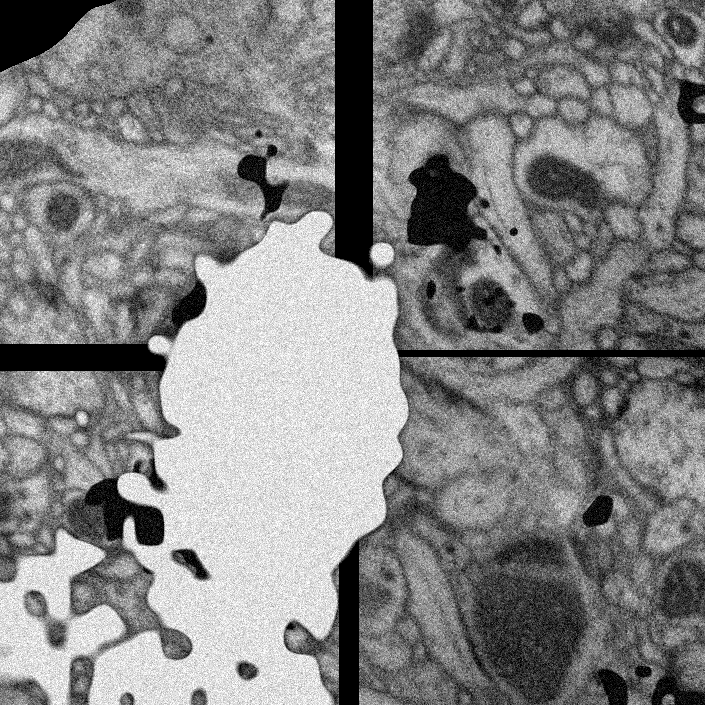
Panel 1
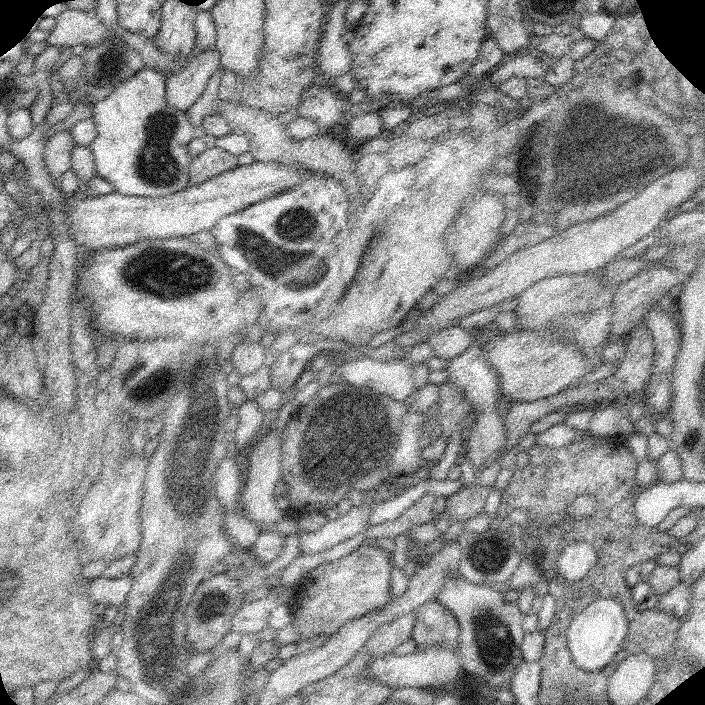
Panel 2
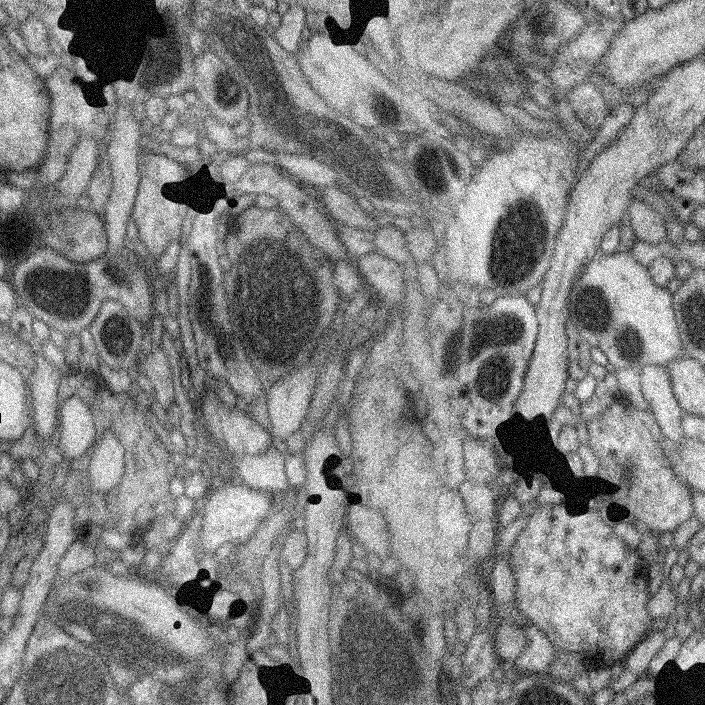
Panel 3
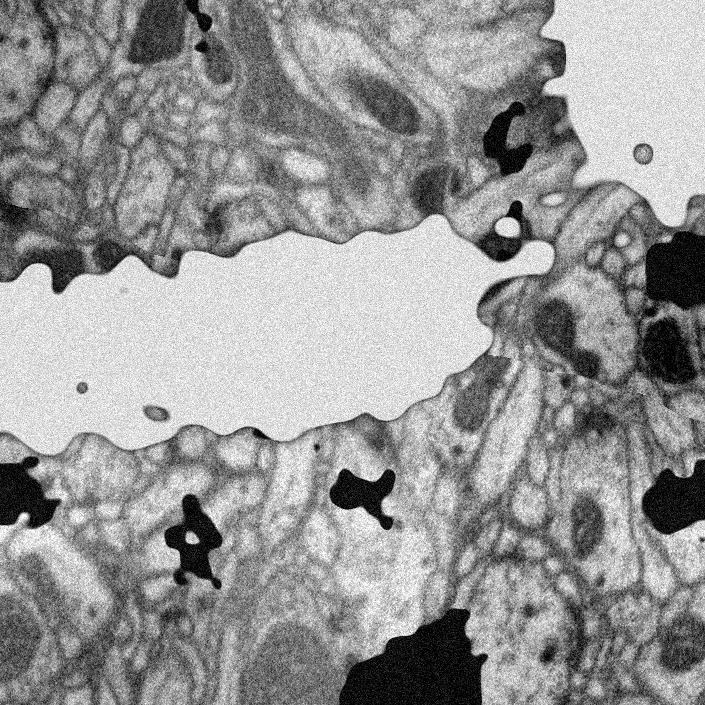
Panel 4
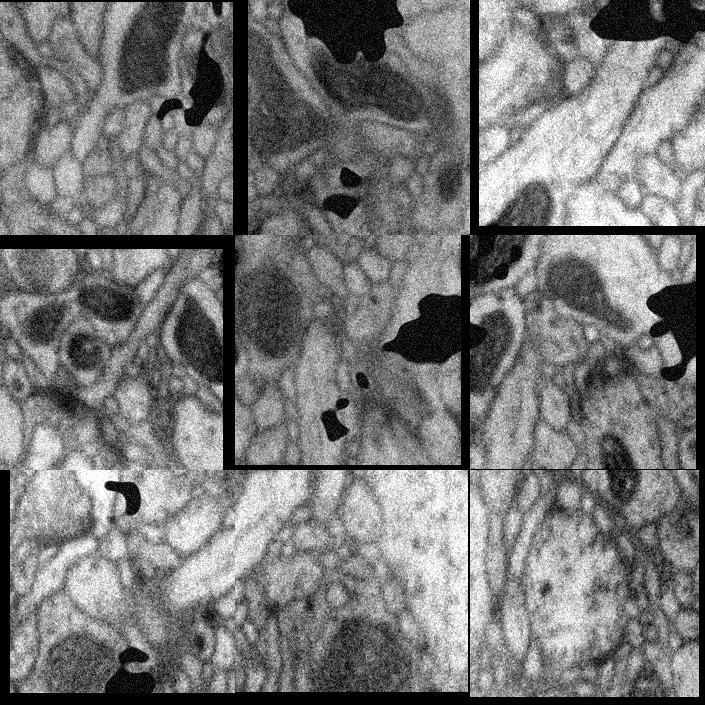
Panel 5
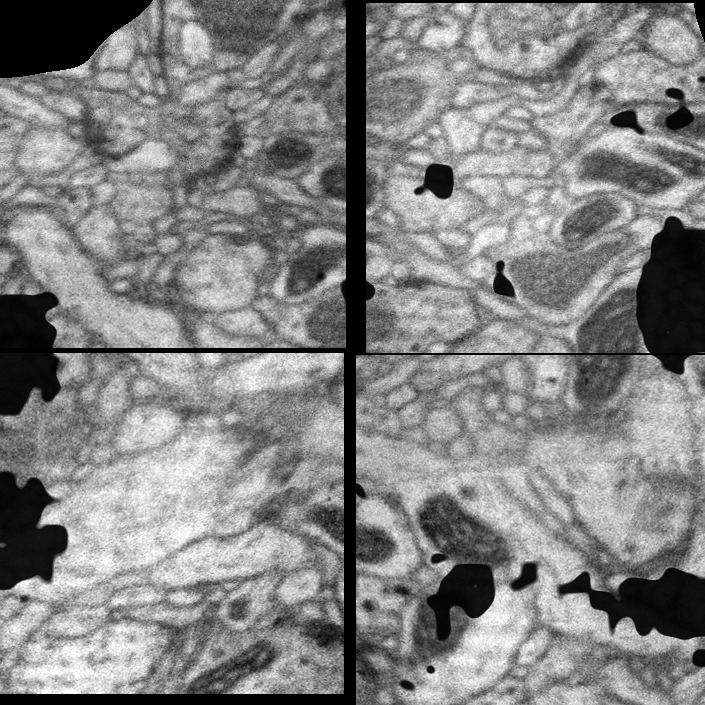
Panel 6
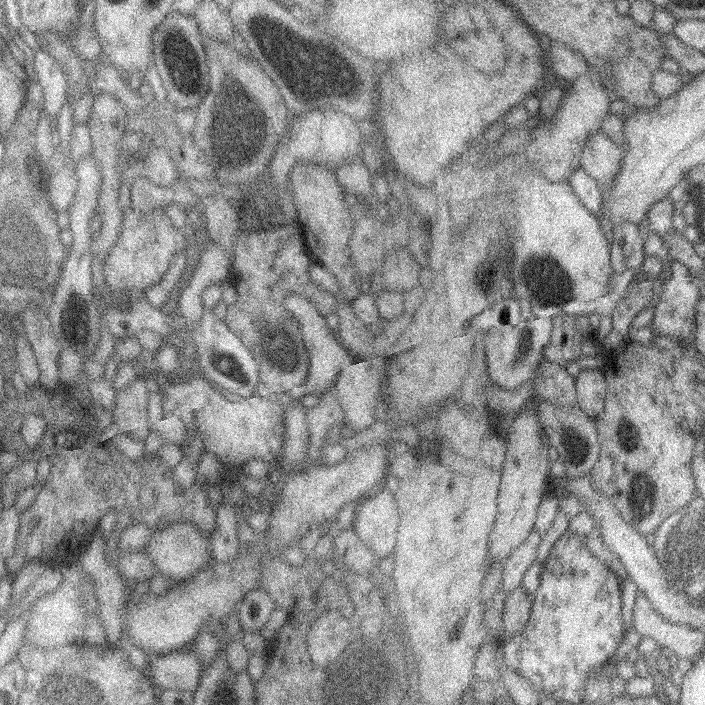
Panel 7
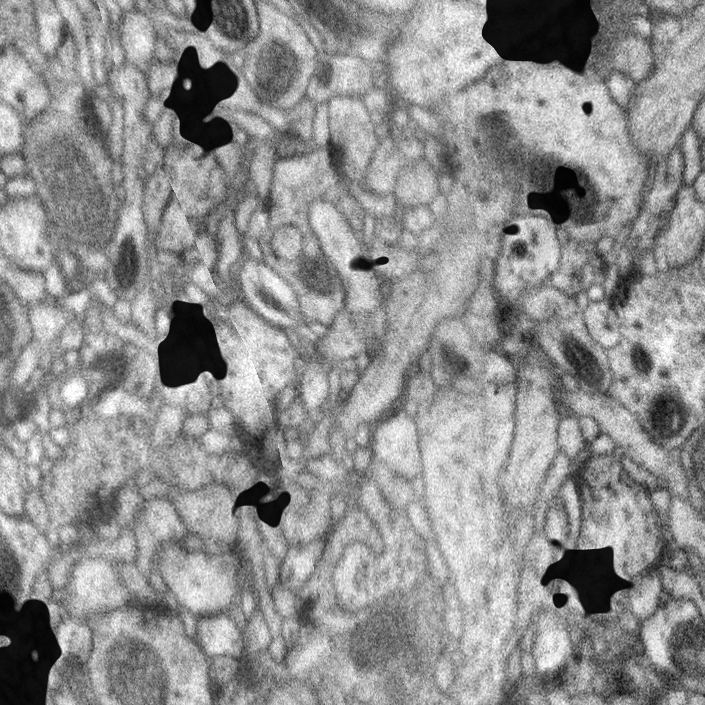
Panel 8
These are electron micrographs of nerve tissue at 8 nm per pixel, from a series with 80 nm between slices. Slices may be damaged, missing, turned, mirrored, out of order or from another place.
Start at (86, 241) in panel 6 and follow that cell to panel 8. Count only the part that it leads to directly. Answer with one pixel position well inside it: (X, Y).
(211, 513)

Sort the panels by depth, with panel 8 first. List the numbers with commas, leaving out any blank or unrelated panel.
8, 7, 6, 5, 4, 3, 2, 1

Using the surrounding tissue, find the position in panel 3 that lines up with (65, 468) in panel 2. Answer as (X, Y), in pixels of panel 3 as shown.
(399, 65)

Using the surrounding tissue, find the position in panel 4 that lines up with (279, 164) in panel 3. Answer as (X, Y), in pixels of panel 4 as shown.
(266, 153)

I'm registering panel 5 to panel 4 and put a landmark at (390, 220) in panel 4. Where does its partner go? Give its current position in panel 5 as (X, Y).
(412, 213)

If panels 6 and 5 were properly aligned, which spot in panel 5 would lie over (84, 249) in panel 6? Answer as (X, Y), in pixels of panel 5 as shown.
(198, 549)

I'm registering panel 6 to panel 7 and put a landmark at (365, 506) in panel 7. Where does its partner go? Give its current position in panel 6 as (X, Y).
(158, 405)

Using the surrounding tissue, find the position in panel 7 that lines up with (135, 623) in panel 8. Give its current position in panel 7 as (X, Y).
(72, 663)

